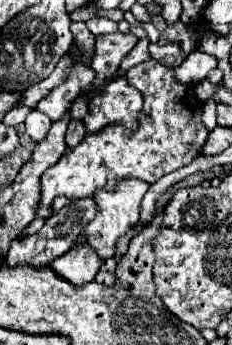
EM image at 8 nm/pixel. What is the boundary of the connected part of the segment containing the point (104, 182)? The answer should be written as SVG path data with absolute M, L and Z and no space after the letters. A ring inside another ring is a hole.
M153 60L133 66L125 78L131 86L137 86L145 98L139 130L129 132L119 124L107 126L99 134L87 134L79 146L63 154L63 158L41 176L41 204L35 212L37 216L49 218L53 214L55 196L73 200L87 198L97 190L115 190L117 182L125 178L141 178L153 184L161 176L191 164L195 154L199 154L209 132L201 122L203 104L197 100L193 88L177 84L173 70Z

